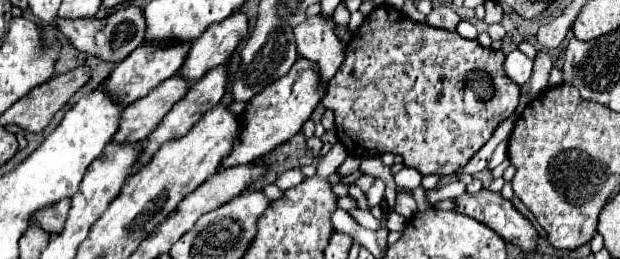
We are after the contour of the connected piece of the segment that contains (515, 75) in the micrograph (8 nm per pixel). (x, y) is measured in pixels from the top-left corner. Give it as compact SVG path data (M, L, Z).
M515 49L513 53L509 53L509 55L505 57L505 73L507 73L507 77L509 77L513 83L517 83L520 88L529 81L531 69L533 69L533 61L531 61L525 53L521 53L519 49Z

